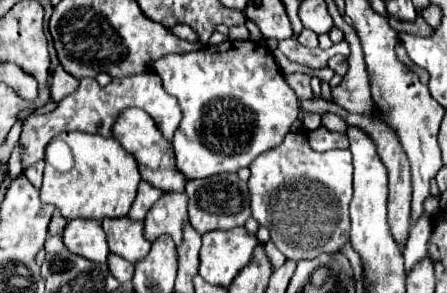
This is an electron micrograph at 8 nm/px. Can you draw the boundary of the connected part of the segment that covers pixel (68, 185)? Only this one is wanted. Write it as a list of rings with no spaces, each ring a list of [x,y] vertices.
[[[62,132],[60,136],[52,138],[46,148],[46,168],[40,198],[42,202],[54,204],[68,220],[102,220],[106,216],[120,218],[128,214],[136,198],[138,182],[140,172],[136,160],[126,150],[122,150],[120,142],[114,138],[88,132]]]

